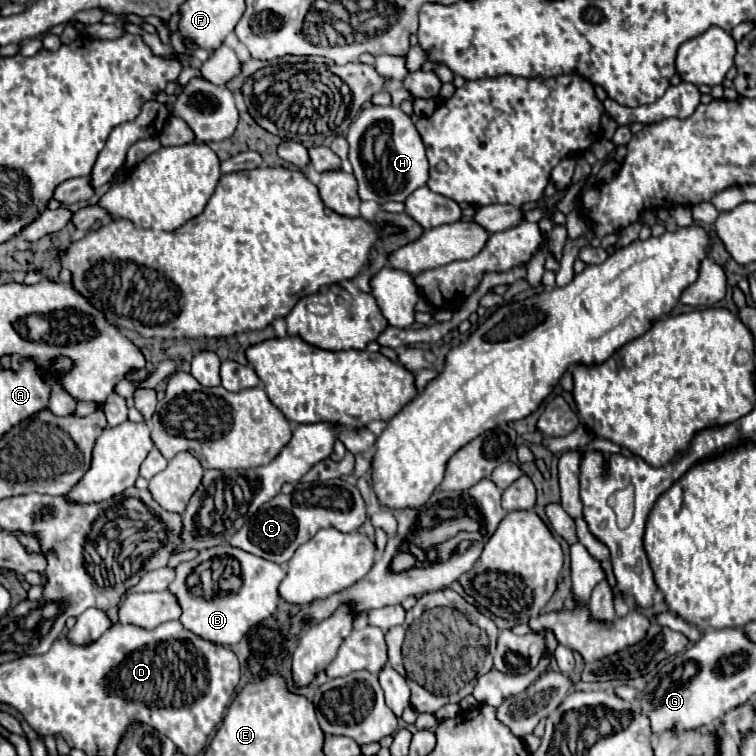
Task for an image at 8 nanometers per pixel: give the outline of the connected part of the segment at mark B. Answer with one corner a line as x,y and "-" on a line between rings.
228,542
225,543
225,549
229,549
229,557
237,557
239,567
241,567
241,587
237,591
231,591
231,595
224,597
215,597
215,599
205,599
205,597
197,597
189,591
187,587
187,577
191,575
193,567
195,567
195,559
179,563
175,567
175,579
171,581
171,585
167,587
169,593
175,595
177,603
181,605
181,625
185,629
189,629
191,633
199,635
205,641
217,643
217,645
235,645
239,643
239,639
259,621
267,619
267,615
271,615
271,611
275,611
277,603
279,603
279,583
283,581
283,567
261,559
253,553
247,553
243,549
232,547

